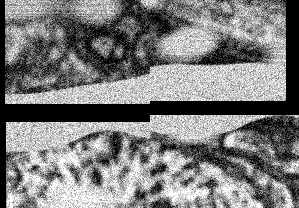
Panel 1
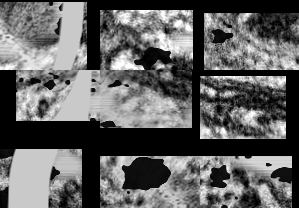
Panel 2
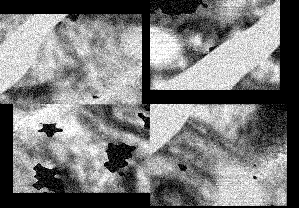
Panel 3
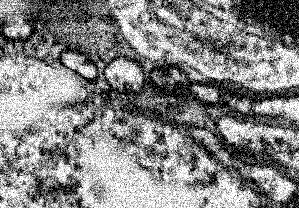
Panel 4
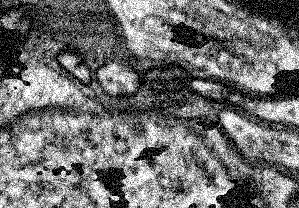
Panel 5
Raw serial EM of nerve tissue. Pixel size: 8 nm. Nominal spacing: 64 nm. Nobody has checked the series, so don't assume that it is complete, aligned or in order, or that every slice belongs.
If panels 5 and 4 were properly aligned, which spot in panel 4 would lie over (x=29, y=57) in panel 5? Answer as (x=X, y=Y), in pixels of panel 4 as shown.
(x=30, y=59)

